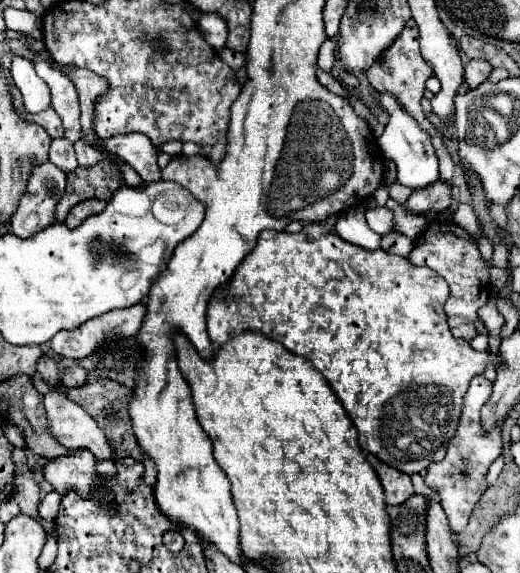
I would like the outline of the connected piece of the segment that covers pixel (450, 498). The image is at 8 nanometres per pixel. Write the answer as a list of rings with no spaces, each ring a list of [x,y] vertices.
[[[475,376],[469,384],[467,394],[463,396],[463,408],[461,408],[461,416],[459,416],[459,426],[455,436],[449,442],[447,454],[441,462],[433,462],[429,466],[429,474],[425,476],[427,486],[435,488],[441,496],[441,506],[449,518],[451,530],[457,534],[467,526],[469,514],[475,506],[475,502],[479,502],[485,484],[483,484],[483,474],[487,472],[487,468],[491,466],[493,460],[497,460],[501,456],[501,428],[491,430],[491,434],[483,434],[481,424],[479,424],[479,410],[481,406],[487,402],[487,398],[491,396],[491,382],[483,376]]]

